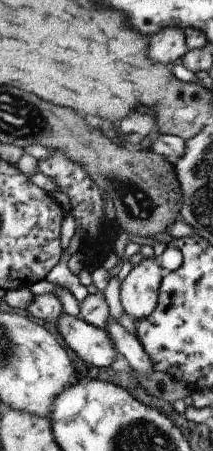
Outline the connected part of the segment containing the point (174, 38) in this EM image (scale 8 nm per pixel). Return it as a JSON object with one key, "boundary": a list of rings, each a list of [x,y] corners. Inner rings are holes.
{"boundary":[[[167,27],[161,33],[151,37],[149,45],[149,57],[153,57],[159,63],[173,63],[177,57],[183,57],[187,53],[185,37],[177,27]]]}

